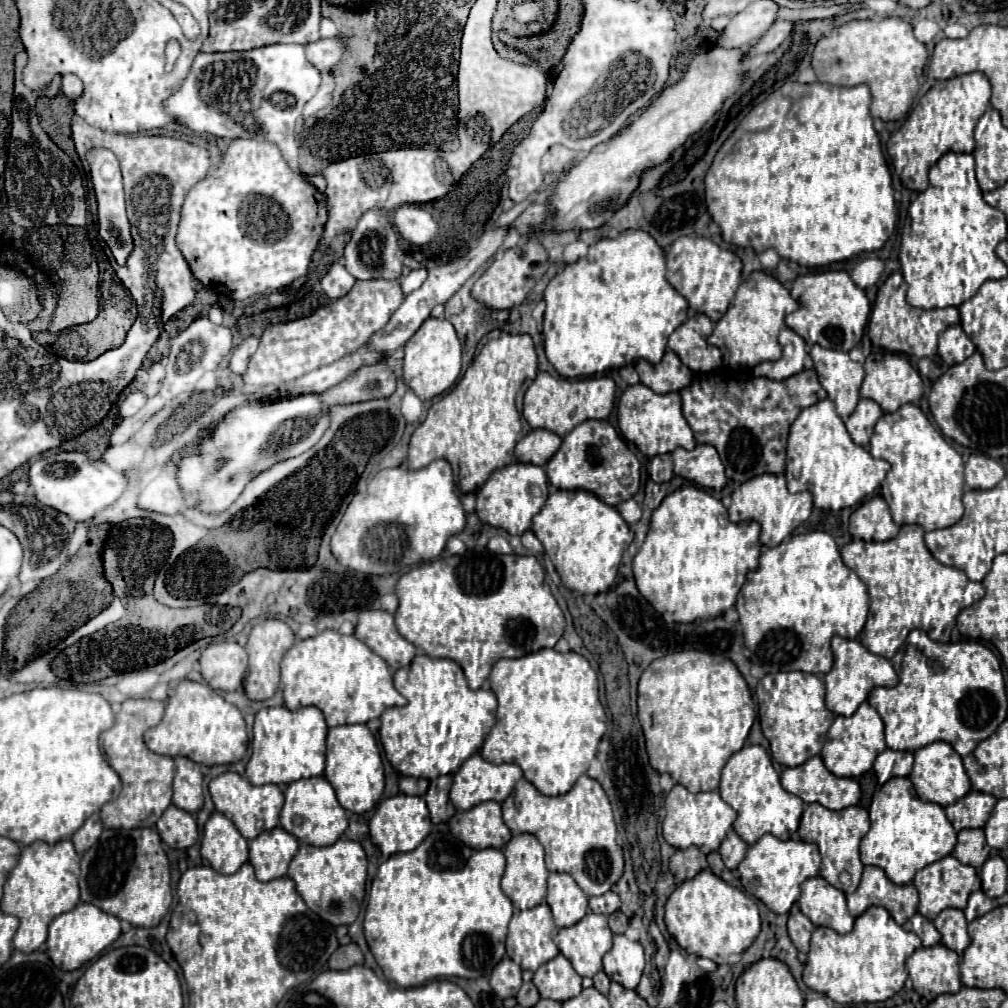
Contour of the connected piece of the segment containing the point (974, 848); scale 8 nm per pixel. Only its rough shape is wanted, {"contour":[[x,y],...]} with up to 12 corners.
{"contour":[[961,829],[951,855],[981,869],[991,847],[981,829]]}

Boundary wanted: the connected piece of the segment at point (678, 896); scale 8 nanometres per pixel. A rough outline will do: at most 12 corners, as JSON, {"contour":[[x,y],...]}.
{"contour":[[705,869],[665,903],[687,953],[721,965],[755,941],[749,895]]}

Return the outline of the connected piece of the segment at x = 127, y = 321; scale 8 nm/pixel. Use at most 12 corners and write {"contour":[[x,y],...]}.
{"contour":[[107,263],[99,315],[57,335],[53,351],[93,361],[123,343],[135,301]]}

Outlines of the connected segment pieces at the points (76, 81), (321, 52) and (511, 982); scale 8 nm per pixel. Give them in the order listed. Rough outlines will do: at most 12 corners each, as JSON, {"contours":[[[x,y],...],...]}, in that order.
{"contours":[[[63,75],[61,91],[69,99],[83,93],[83,83],[75,75]],[[329,37],[305,45],[307,59],[319,71],[341,61],[347,37]],[[509,957],[493,969],[489,983],[501,999],[515,997],[523,969]]]}

